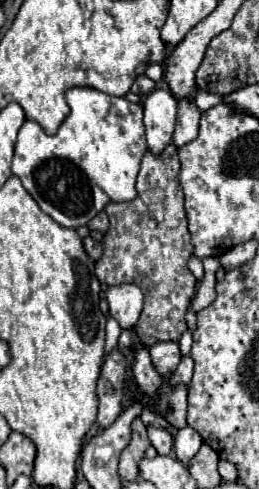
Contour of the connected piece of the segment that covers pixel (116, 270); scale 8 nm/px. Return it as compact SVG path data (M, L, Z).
M167 145L163 153L153 155L149 149L141 159L141 169L137 175L137 197L125 203L109 203L105 207L109 215L109 229L103 235L103 255L95 263L95 275L103 285L113 283L135 283L145 293L145 307L137 321L137 337L143 345L151 347L159 341L179 341L185 325L185 313L189 309L191 297L195 295L197 279L187 267L187 259L193 253L193 245L189 245L189 229L187 217L183 209L183 189L179 183L179 157L177 147Z

